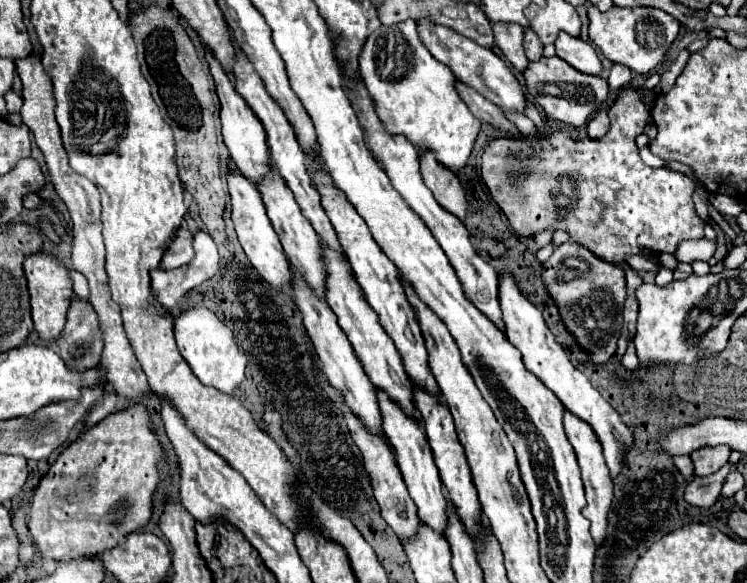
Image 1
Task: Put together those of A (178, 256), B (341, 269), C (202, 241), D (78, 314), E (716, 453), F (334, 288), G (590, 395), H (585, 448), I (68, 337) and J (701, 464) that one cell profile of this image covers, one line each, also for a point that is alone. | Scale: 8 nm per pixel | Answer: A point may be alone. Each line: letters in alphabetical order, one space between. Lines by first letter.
A
B F
C
D I
E J
G
H

